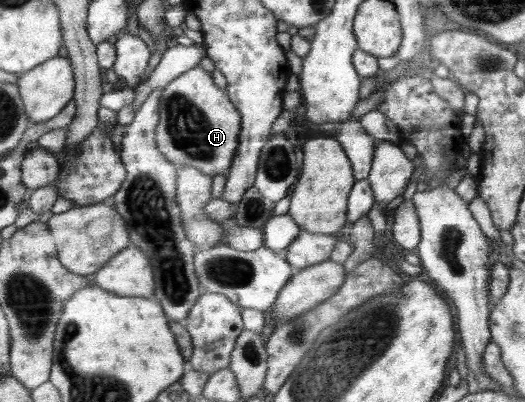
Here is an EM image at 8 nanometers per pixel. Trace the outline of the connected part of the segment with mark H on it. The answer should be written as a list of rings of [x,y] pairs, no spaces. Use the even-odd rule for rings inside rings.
[[[196,65],[172,80],[162,90],[162,95],[158,109],[161,119],[156,131],[158,149],[178,167],[194,166],[194,169],[212,177],[226,176],[226,171],[233,165],[237,148],[240,147],[241,112],[230,101],[228,94],[214,82],[212,73]]]

